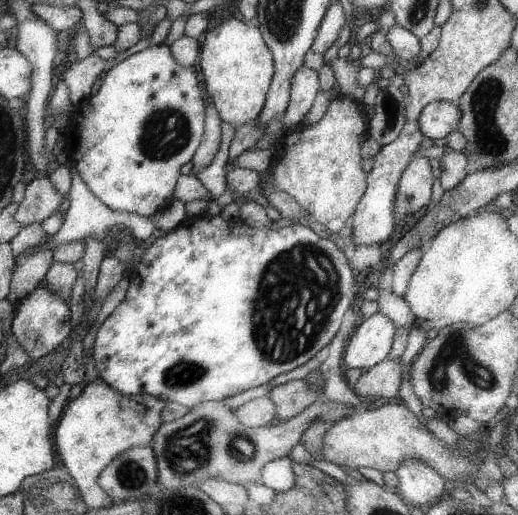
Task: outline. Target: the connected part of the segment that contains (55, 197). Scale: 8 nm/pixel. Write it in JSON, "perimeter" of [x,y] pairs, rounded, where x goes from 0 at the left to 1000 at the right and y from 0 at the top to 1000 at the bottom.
{"perimeter":[[[79,342],[64,350],[50,369],[50,386],[39,398],[31,429],[41,439],[64,433],[83,435],[95,421],[131,398],[131,383],[114,375],[95,342]]]}

